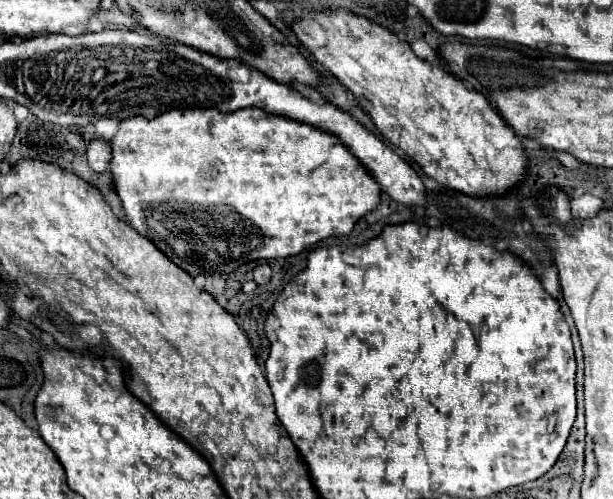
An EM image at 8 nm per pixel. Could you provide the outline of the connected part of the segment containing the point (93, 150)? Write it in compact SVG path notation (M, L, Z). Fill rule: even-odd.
M92 139L88 149L86 149L86 157L88 157L88 165L92 167L92 171L96 171L96 173L108 171L108 161L110 161L110 145L108 145L108 141Z

